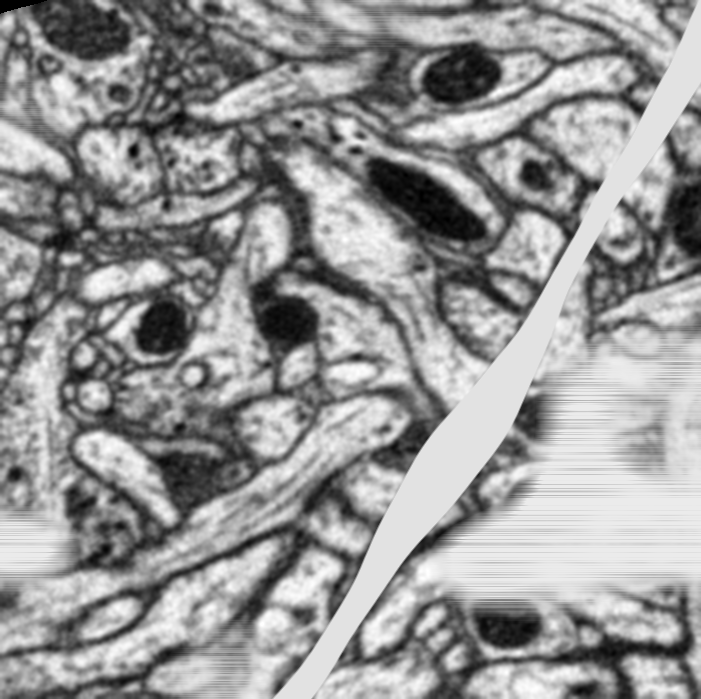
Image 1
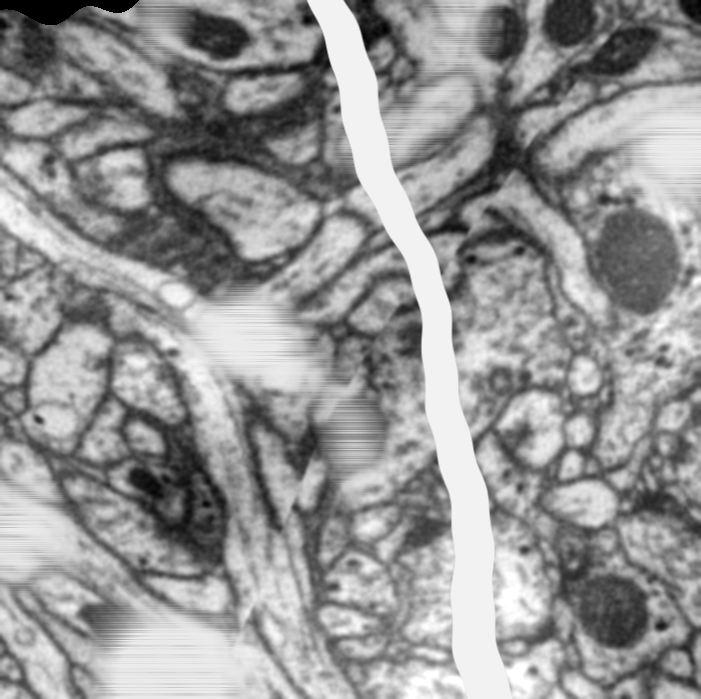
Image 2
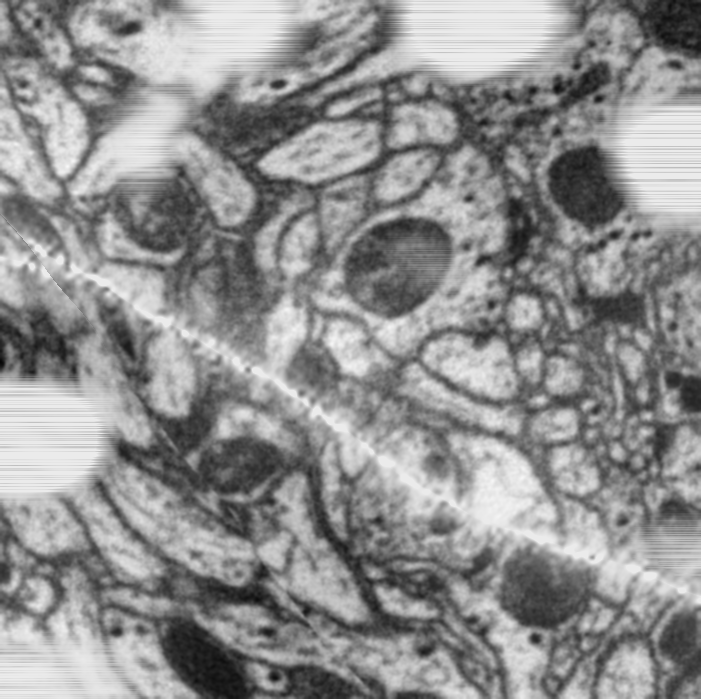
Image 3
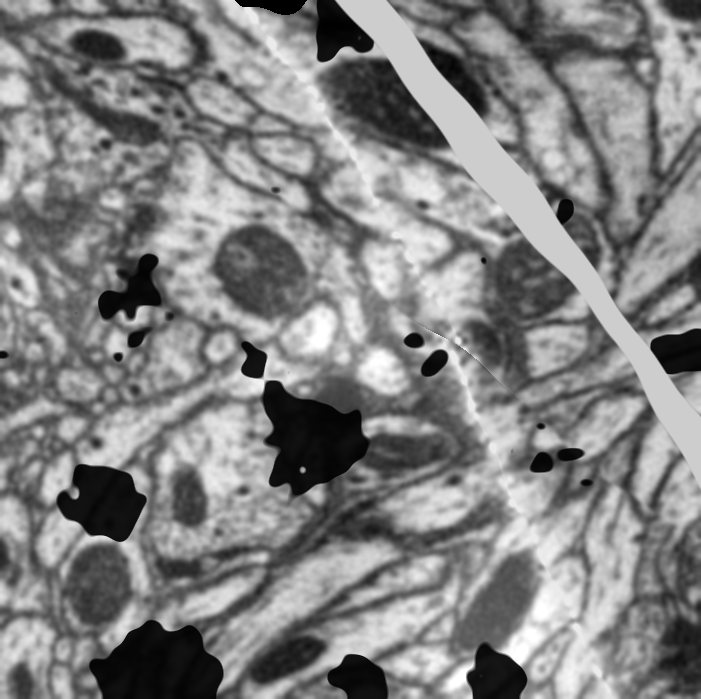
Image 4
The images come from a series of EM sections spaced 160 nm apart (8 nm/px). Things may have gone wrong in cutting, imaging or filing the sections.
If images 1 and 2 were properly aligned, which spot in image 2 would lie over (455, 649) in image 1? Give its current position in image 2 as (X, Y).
(387, 76)

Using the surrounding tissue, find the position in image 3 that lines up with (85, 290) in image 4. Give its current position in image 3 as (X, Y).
(559, 267)

